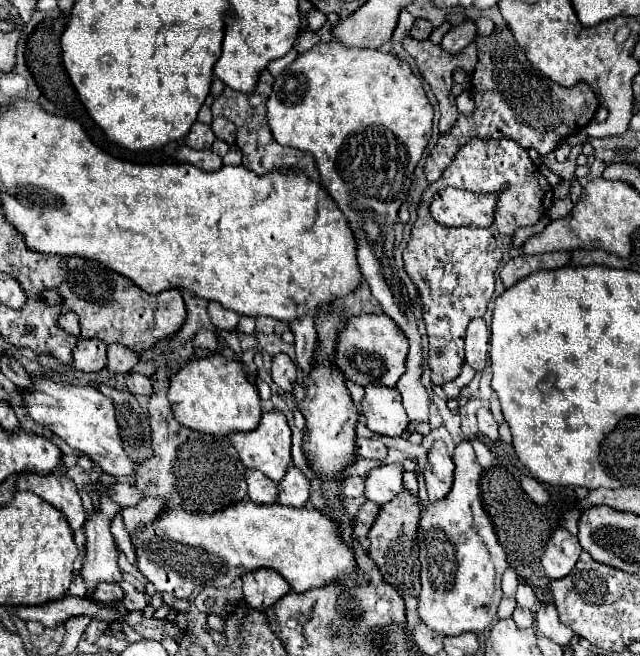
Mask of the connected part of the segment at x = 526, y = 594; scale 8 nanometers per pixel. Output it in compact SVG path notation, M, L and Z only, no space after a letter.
M519 583L519 589L517 589L517 603L519 605L523 605L523 607L527 607L533 615L537 615L537 611L539 611L539 607L541 607L541 603L537 601L537 597L535 597L535 593L533 593L533 589L529 589L525 583Z

